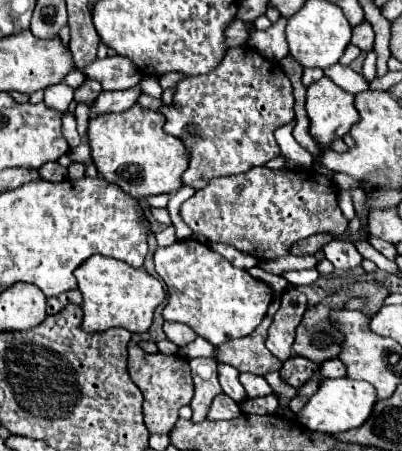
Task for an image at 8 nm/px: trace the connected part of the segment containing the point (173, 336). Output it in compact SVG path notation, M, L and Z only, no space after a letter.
M165 322L163 330L165 330L167 338L171 342L175 342L179 348L187 346L189 342L193 342L197 338L197 334L187 324L179 324L179 322Z

